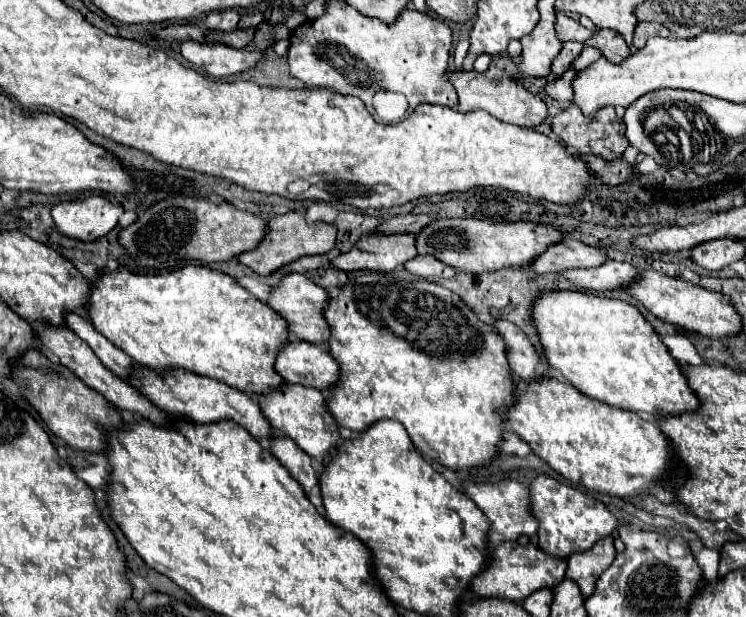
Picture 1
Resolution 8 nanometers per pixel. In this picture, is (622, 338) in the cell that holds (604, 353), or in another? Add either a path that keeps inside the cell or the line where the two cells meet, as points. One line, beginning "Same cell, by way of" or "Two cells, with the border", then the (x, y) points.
Same cell, by way of (611, 342)

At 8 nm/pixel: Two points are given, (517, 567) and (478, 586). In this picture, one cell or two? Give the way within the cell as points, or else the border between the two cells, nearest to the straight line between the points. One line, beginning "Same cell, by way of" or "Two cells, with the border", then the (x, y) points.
Same cell, by way of (499, 582)

